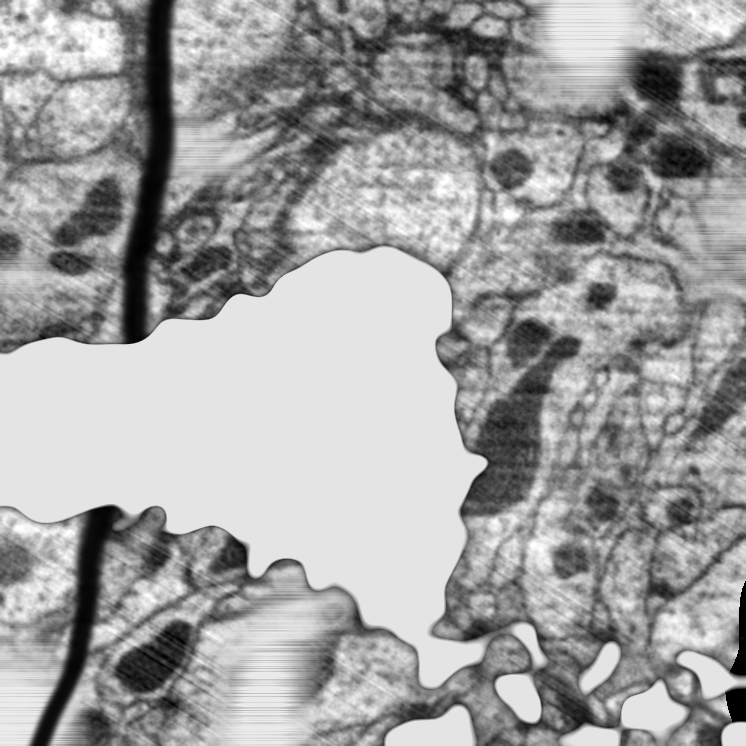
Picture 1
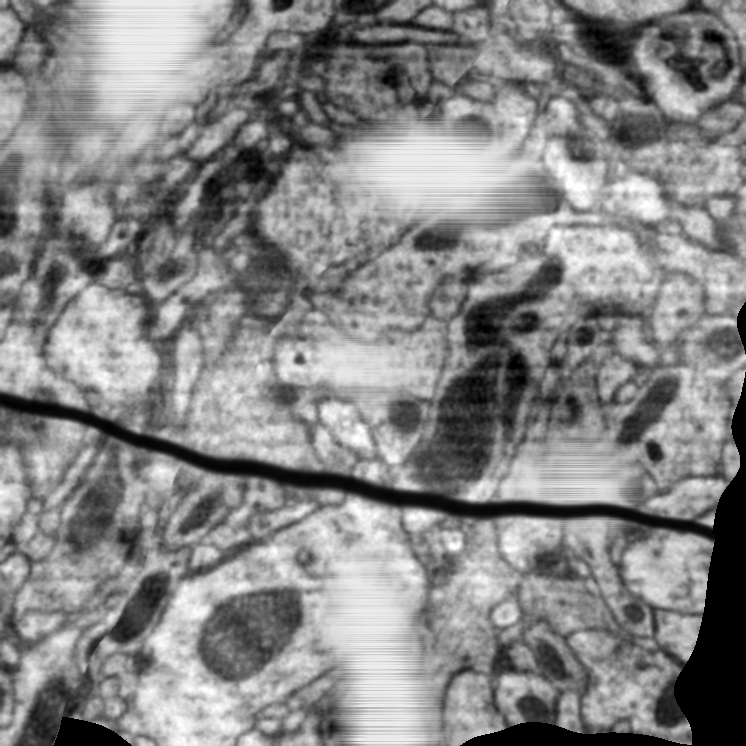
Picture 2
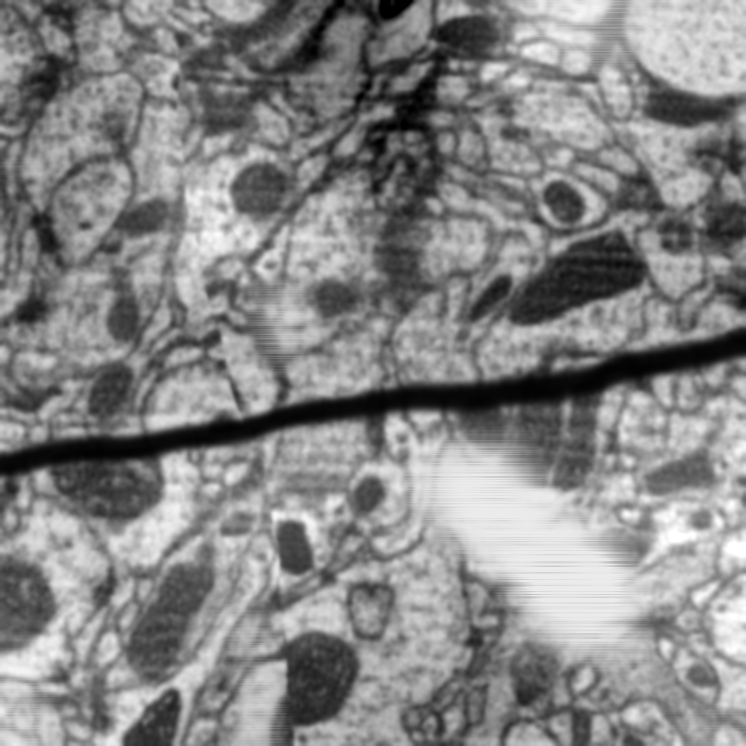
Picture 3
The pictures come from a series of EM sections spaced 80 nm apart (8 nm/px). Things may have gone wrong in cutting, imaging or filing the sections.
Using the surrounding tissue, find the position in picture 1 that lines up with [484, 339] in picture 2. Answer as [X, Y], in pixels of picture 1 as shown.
[527, 364]

